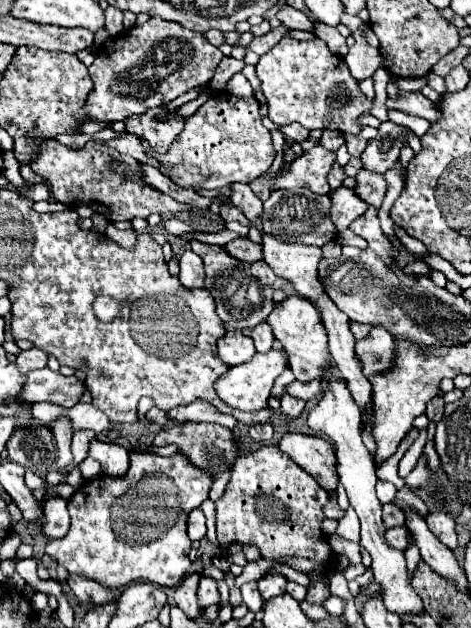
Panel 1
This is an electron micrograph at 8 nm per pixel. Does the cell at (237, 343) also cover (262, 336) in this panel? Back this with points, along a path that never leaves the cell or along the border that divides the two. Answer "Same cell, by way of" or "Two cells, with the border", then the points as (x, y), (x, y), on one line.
Two cells, with the border (241, 330), (241, 332), (245, 336), (252, 338), (252, 341), (254, 342), (256, 348), (256, 353)

